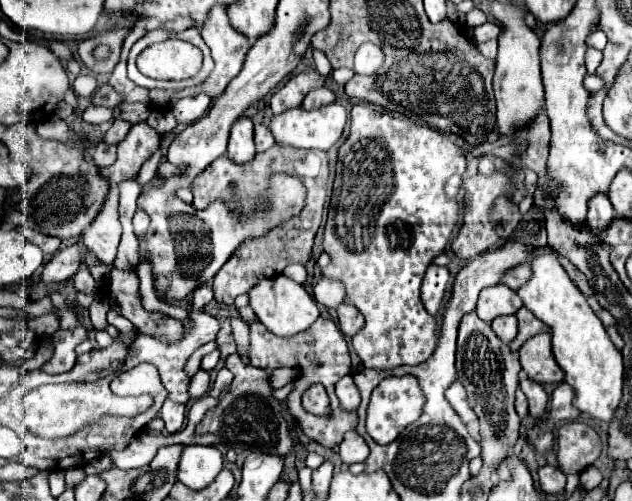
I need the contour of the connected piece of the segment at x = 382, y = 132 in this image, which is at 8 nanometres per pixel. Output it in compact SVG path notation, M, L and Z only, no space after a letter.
M357 103L351 109L351 131L339 147L337 175L323 231L323 247L331 257L331 263L323 269L323 277L343 281L347 287L345 299L365 317L367 331L359 331L351 343L367 369L385 371L399 365L419 365L437 347L437 325L419 299L419 287L427 267L445 251L459 221L459 203L445 195L445 181L463 171L465 157L461 155L461 147L441 131L385 109L377 111L369 103Z

